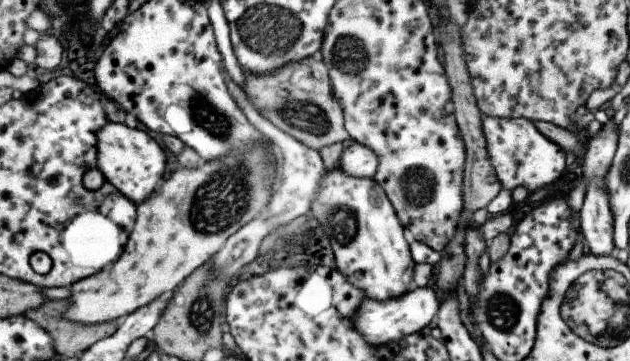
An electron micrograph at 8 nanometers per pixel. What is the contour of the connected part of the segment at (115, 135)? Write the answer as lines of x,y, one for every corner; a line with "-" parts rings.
105,122
96,131
96,150
96,169
102,173
104,181
109,182
135,205
148,198
163,183
163,149
144,130
129,128
117,122

